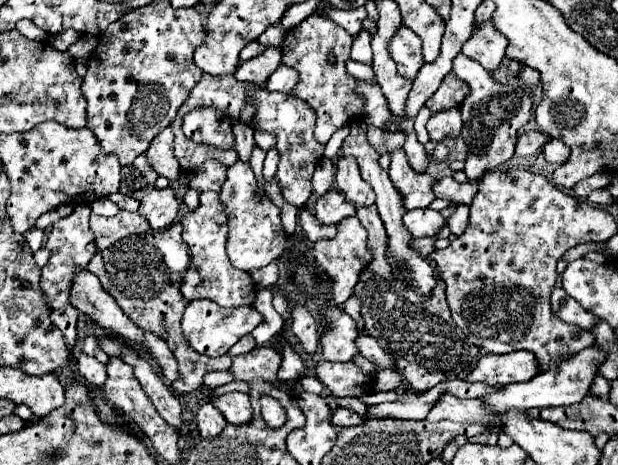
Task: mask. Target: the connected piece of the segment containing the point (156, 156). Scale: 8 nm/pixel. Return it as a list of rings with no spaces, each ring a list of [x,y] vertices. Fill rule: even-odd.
[[[163,129],[149,145],[147,159],[153,165],[153,169],[159,175],[165,175],[167,179],[175,181],[181,177],[181,167],[173,155],[173,133],[171,129]]]

